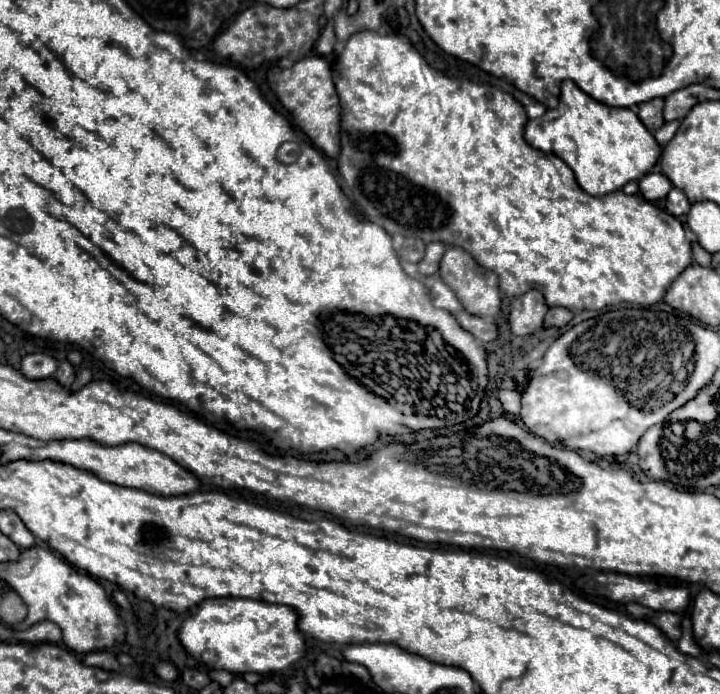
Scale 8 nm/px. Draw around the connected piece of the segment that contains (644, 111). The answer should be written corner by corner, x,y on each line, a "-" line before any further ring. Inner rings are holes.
653,98
653,100
643,102
639,106
639,118
647,126
649,132
655,132
655,130
659,130
665,124
665,120
663,120
663,108
663,98

